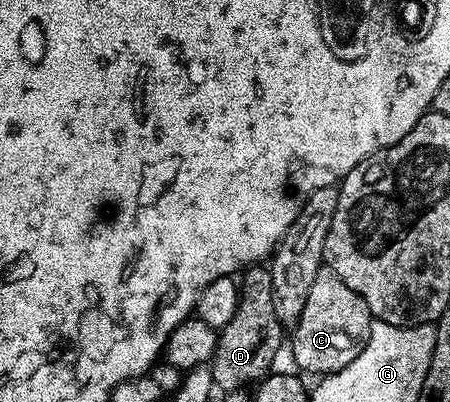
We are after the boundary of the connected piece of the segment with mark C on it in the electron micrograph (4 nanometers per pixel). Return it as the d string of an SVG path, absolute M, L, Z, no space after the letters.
M327 265L320 267L288 343L296 369L303 374L312 373L315 377L340 372L365 347L373 322L365 299L354 293Z

